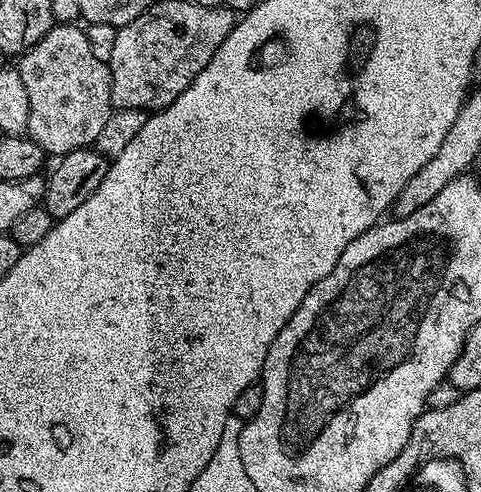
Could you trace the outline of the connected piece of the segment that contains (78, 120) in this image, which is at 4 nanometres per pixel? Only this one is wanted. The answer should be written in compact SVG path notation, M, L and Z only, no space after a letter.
M74 23L52 25L49 33L37 41L29 50L17 59L17 70L25 89L29 93L29 125L27 138L33 140L48 156L62 157L82 147L91 147L97 133L105 129L111 112L111 68L108 64L97 61L89 37L82 26Z

